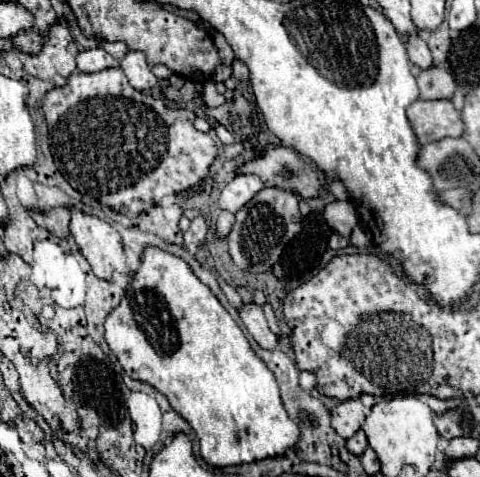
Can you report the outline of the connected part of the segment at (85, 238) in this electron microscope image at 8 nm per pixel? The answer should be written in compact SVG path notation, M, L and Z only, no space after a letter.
M71 207L69 211L69 231L95 275L101 279L111 279L113 271L129 275L131 269L127 265L121 235L117 229L95 215L83 213L77 207Z

